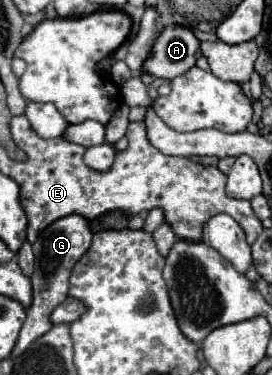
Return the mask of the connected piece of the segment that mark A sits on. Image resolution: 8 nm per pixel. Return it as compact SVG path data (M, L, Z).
M168 25L156 39L152 55L144 63L144 71L152 73L154 77L174 79L194 67L200 55L200 41L192 29Z

